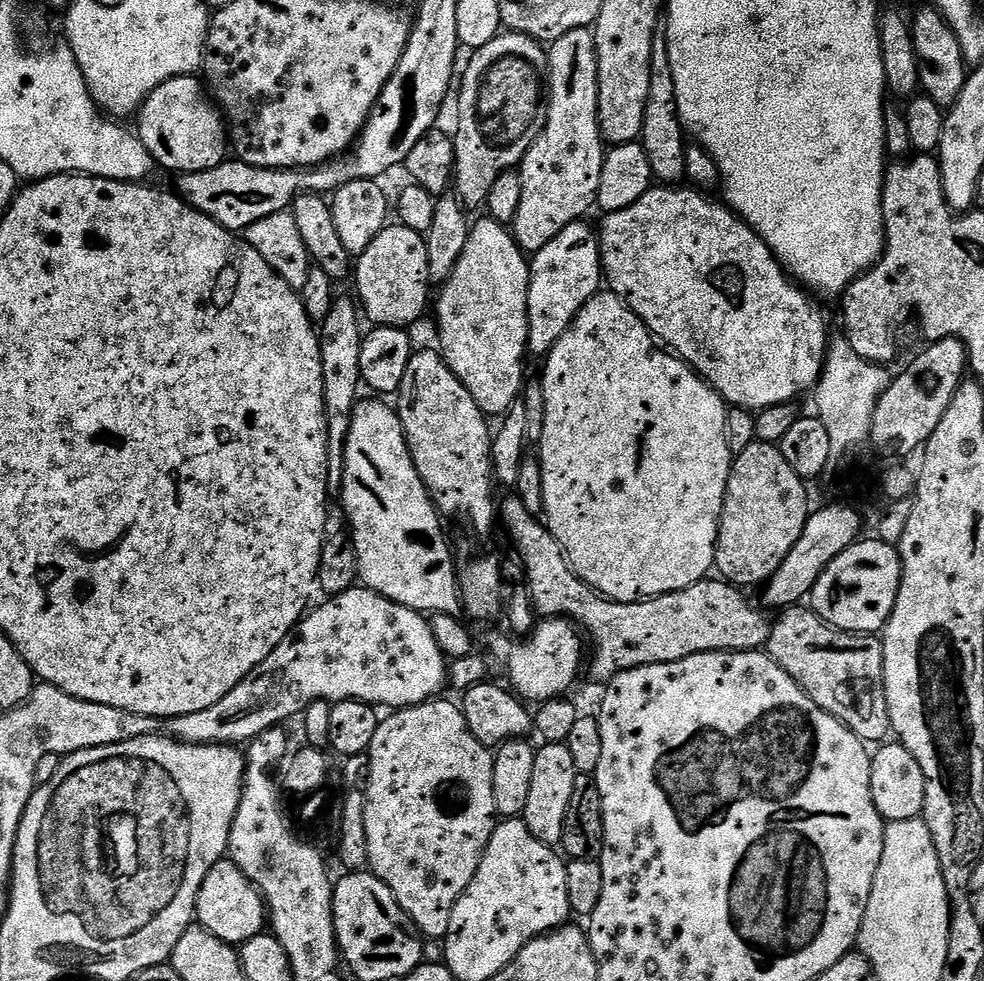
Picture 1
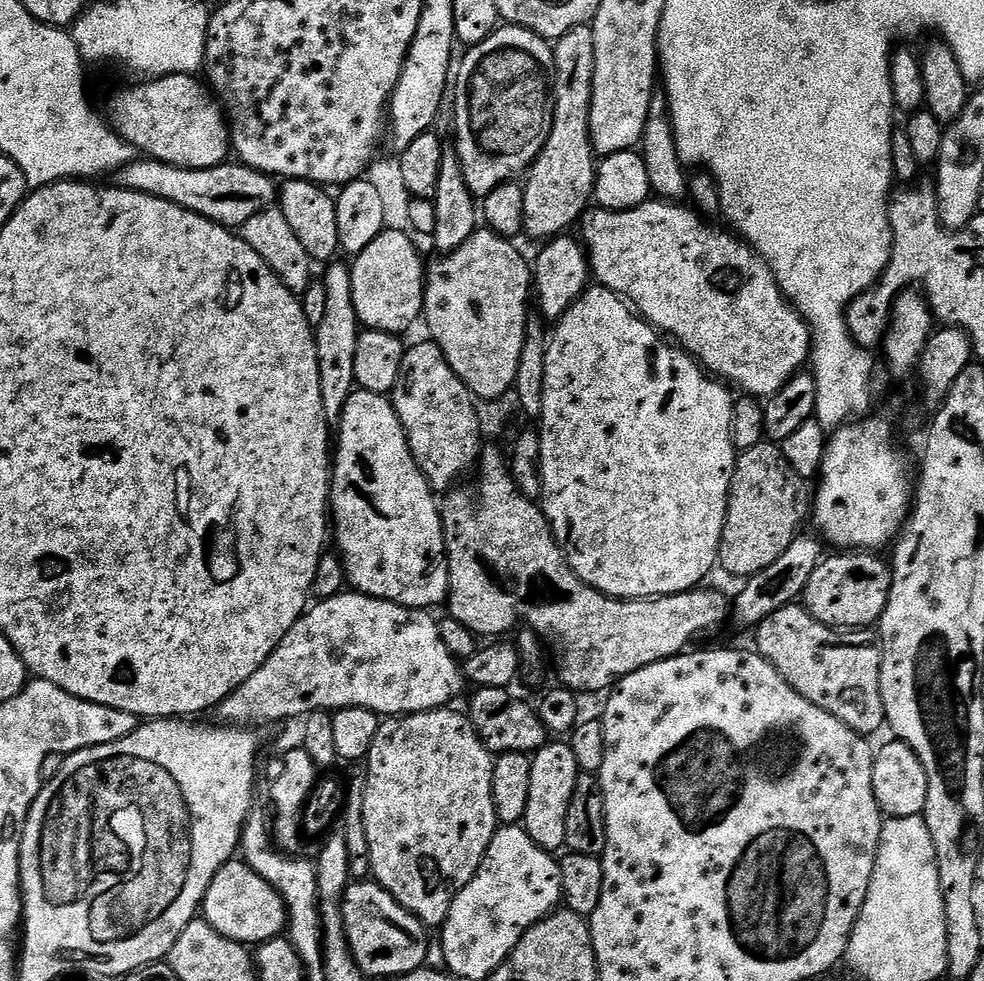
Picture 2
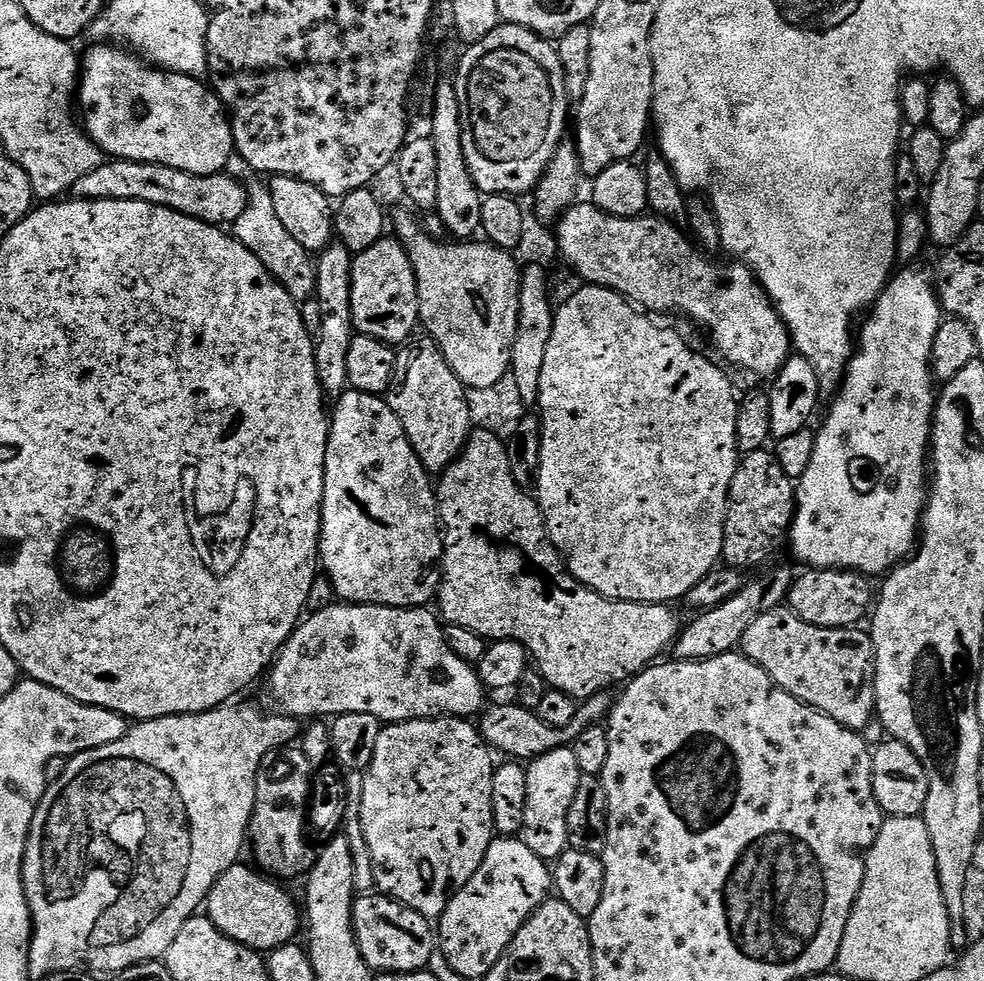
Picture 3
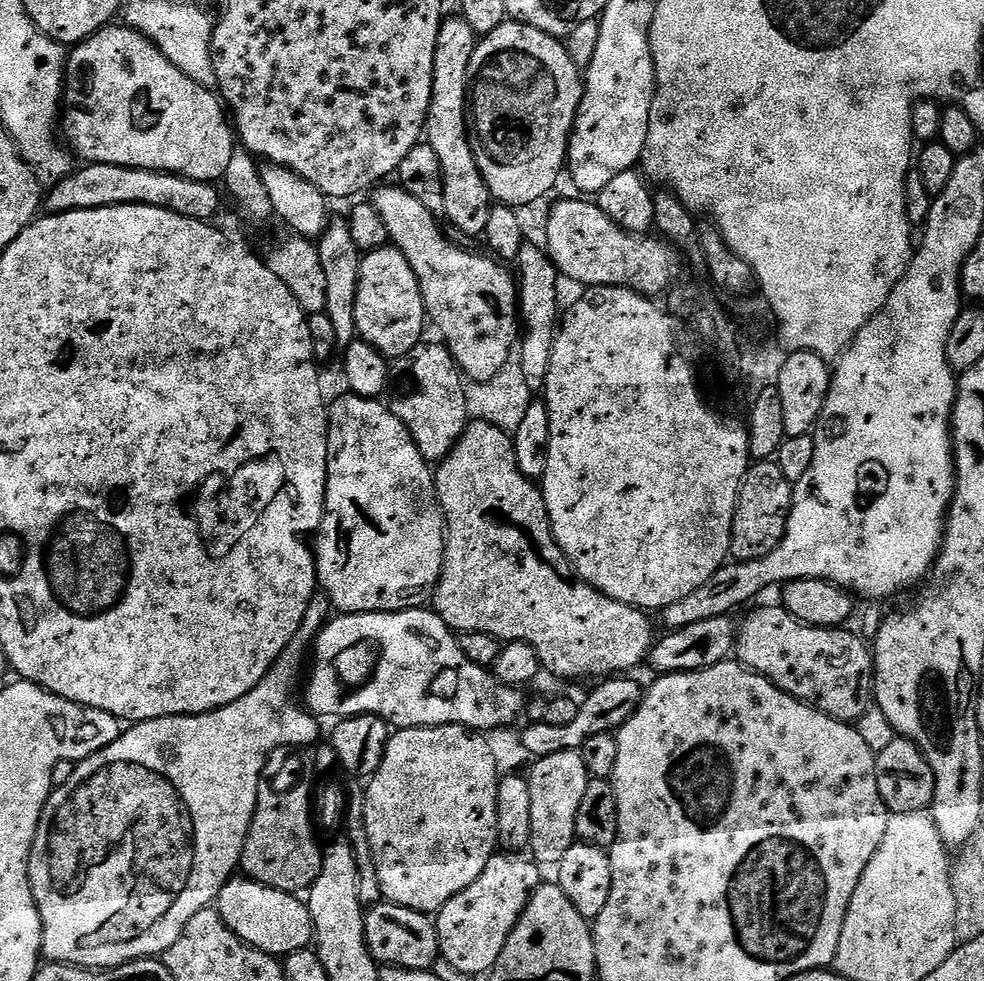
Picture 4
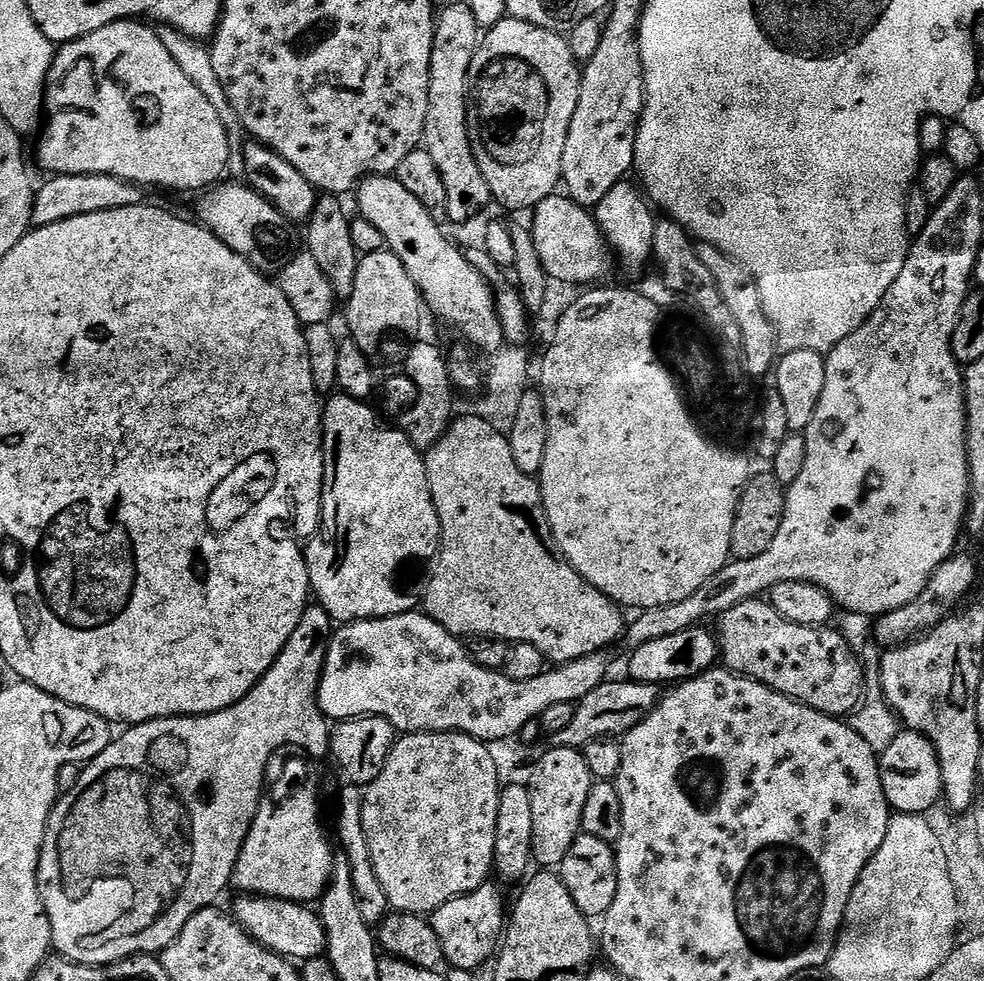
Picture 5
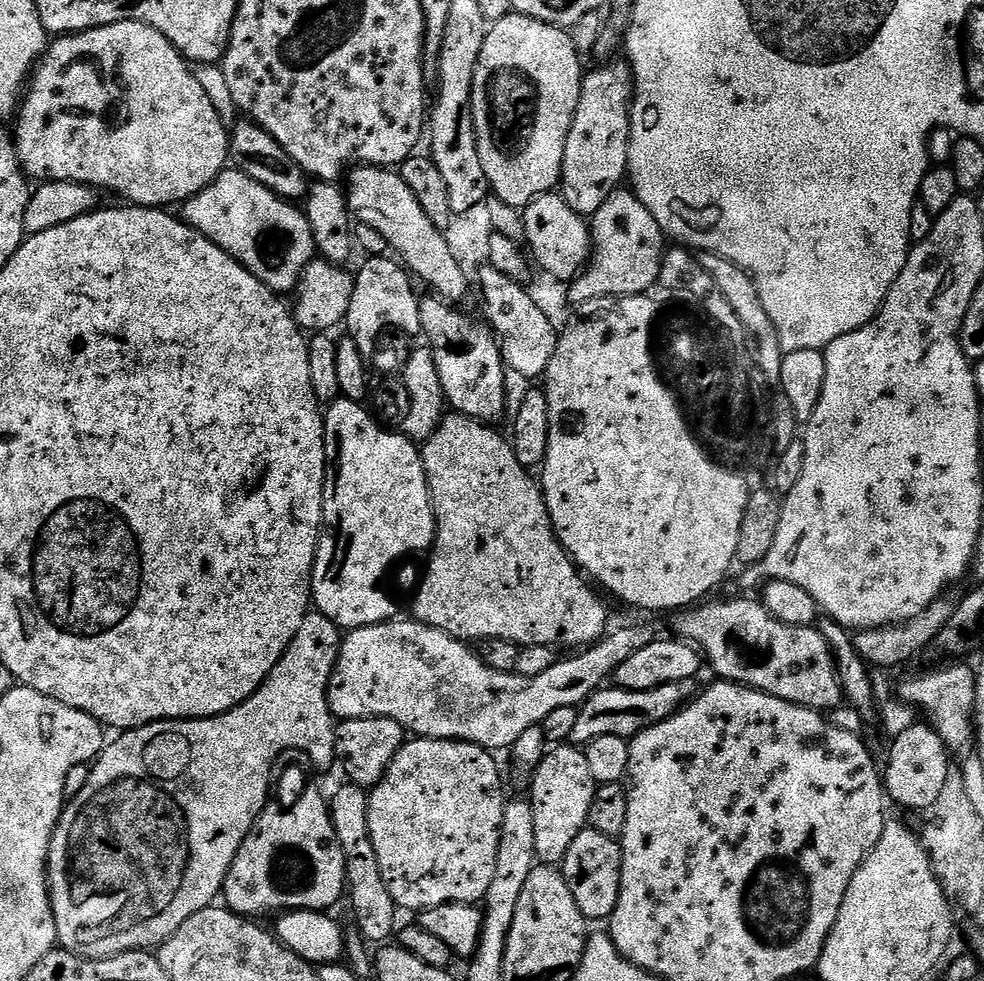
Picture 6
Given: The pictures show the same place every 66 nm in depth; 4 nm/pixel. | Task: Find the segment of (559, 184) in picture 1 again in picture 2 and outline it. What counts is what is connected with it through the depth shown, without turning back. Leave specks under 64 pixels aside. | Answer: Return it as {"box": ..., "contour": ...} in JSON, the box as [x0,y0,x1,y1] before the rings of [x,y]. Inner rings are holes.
{"box":[522,24,598,242],"contour":[[[583,24],[571,28],[562,39],[555,41],[554,107],[550,138],[528,169],[522,184],[524,232],[537,236],[540,242],[567,233],[571,229],[568,227],[583,217],[594,196],[598,157],[590,138],[593,82],[594,34],[588,24]]]}

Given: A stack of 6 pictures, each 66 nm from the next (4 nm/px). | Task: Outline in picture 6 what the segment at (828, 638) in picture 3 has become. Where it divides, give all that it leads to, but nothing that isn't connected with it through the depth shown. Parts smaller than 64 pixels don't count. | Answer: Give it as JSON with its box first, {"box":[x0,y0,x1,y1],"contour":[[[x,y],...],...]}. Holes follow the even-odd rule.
{"box":[671,599,845,714],"contour":[[[759,599],[716,600],[713,604],[708,603],[677,611],[671,617],[672,628],[679,639],[695,644],[700,649],[707,667],[709,664],[719,679],[729,680],[732,684],[745,684],[747,688],[756,688],[759,692],[803,708],[815,708],[821,714],[831,713],[833,708],[841,707],[845,699],[844,687],[840,684],[830,646],[826,638],[822,638],[819,627],[790,626],[786,622],[778,622],[778,618],[765,610]]]}

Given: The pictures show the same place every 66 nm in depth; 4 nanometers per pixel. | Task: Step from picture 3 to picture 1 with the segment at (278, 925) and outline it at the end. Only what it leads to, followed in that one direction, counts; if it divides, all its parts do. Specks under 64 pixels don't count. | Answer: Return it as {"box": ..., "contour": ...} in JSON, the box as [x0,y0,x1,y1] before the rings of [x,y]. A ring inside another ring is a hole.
{"box":[195,858,266,946],"contour":[[[225,858],[212,867],[210,874],[206,874],[202,890],[198,890],[195,919],[199,927],[214,934],[214,938],[239,946],[265,931],[266,909],[259,890],[249,882],[246,874],[242,874],[242,870],[238,870],[234,861]]]}

